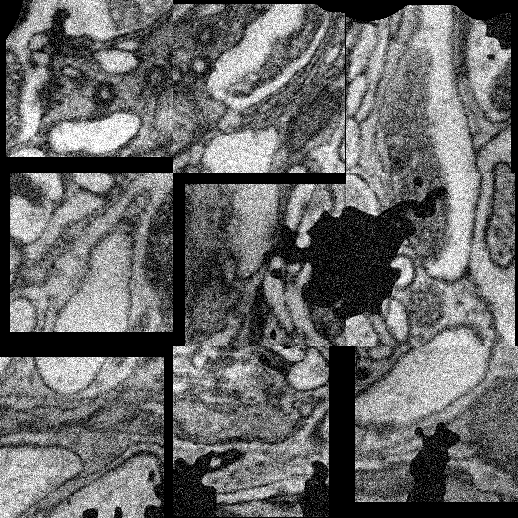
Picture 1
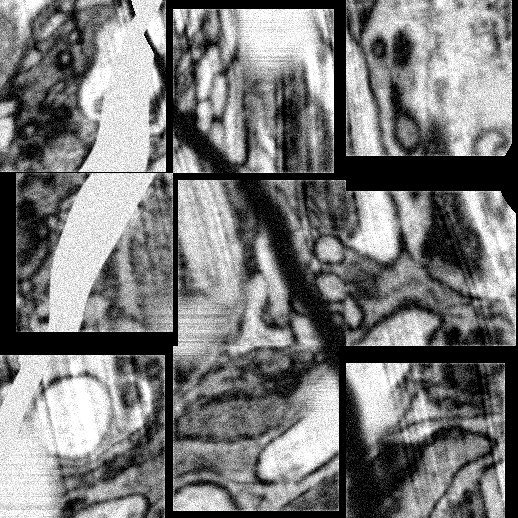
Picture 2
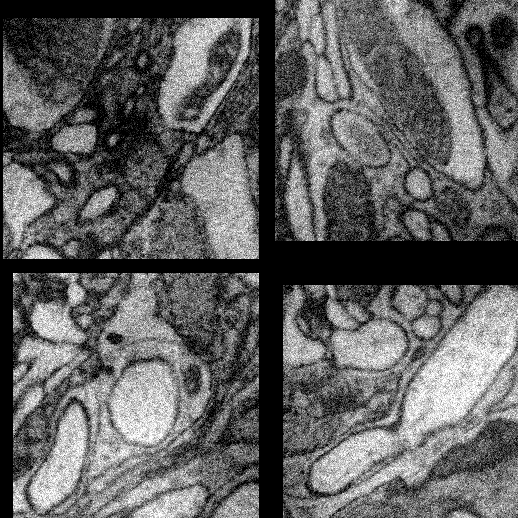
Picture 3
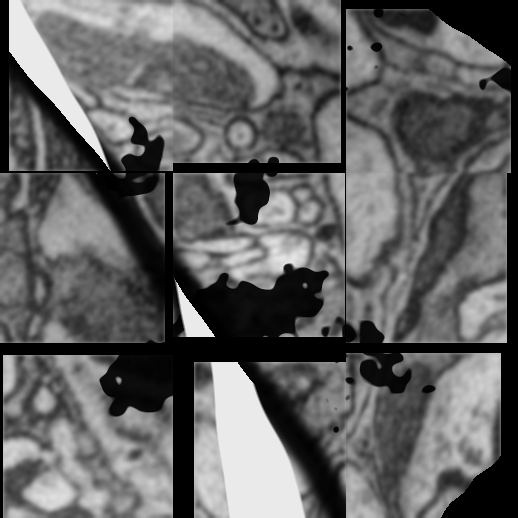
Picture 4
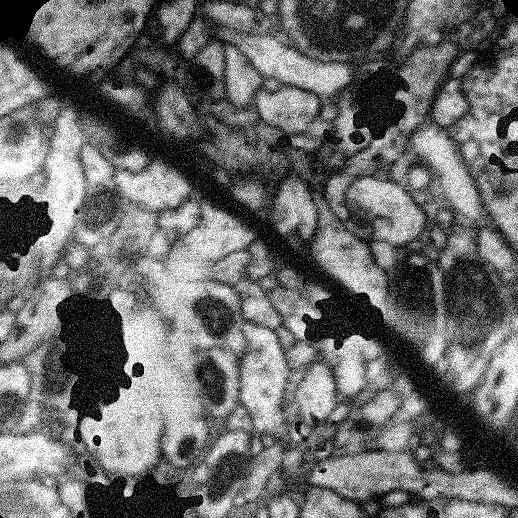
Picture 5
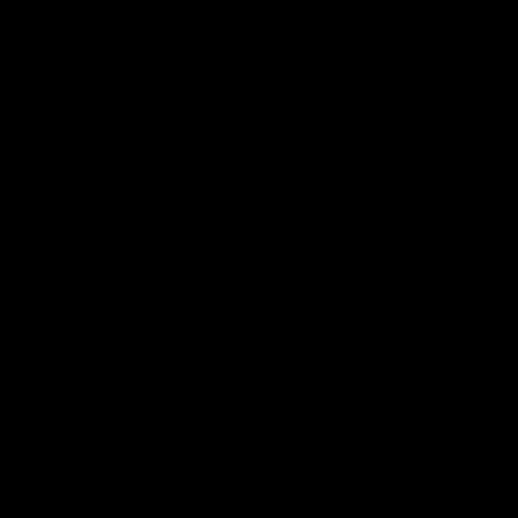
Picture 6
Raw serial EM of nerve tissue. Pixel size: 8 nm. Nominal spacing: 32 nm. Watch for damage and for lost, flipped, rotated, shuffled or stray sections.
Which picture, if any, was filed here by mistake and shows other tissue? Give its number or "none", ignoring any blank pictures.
5

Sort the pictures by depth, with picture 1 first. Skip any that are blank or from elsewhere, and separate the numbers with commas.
1, 4, 3, 2

